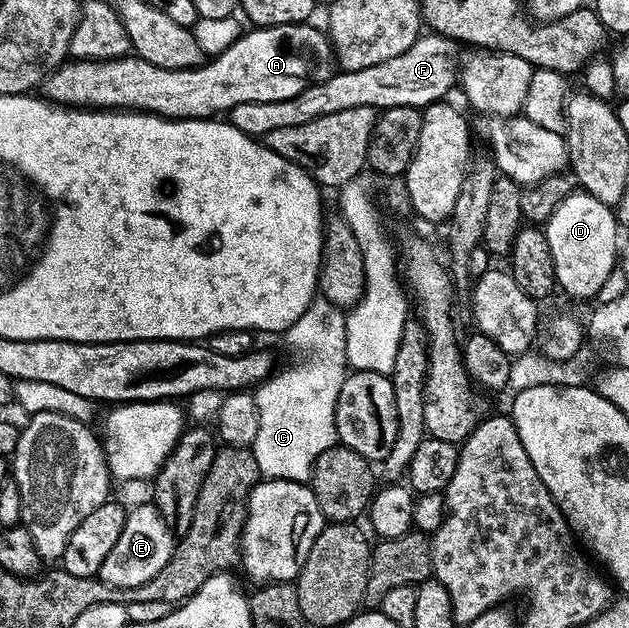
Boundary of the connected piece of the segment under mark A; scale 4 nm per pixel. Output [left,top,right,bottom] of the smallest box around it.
[43,21,335,119]

